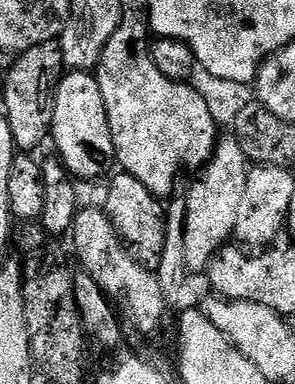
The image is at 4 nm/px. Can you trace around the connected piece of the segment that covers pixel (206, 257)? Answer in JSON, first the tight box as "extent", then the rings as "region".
{"extent":[182,134,250,271],"region":[[[233,134],[221,135],[214,146],[213,156],[201,167],[198,179],[186,194],[186,210],[182,224],[182,247],[187,271],[205,271],[223,246],[234,238],[236,208],[244,196],[250,164],[239,141]]]}

